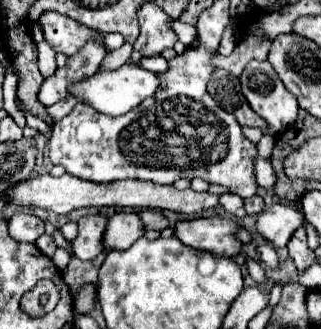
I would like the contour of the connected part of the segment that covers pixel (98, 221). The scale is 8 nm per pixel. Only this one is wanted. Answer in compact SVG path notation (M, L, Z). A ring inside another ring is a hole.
M83 216L79 220L79 234L71 242L73 254L79 260L93 260L97 254L101 254L105 224L105 216Z

